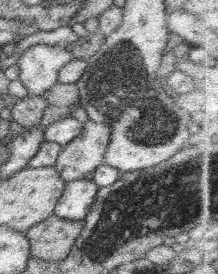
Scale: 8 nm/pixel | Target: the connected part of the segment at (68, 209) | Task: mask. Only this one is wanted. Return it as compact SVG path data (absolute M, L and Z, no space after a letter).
M93 180L67 182L54 216L63 220L84 220L94 204L99 186Z

